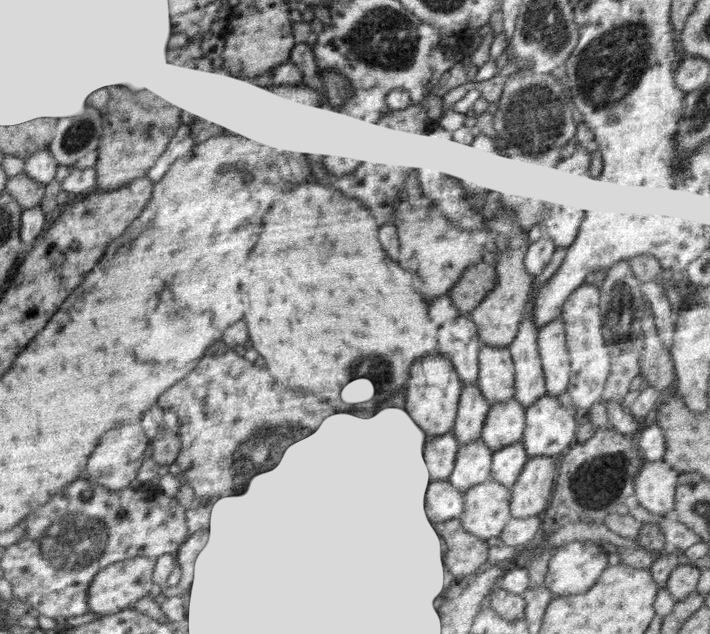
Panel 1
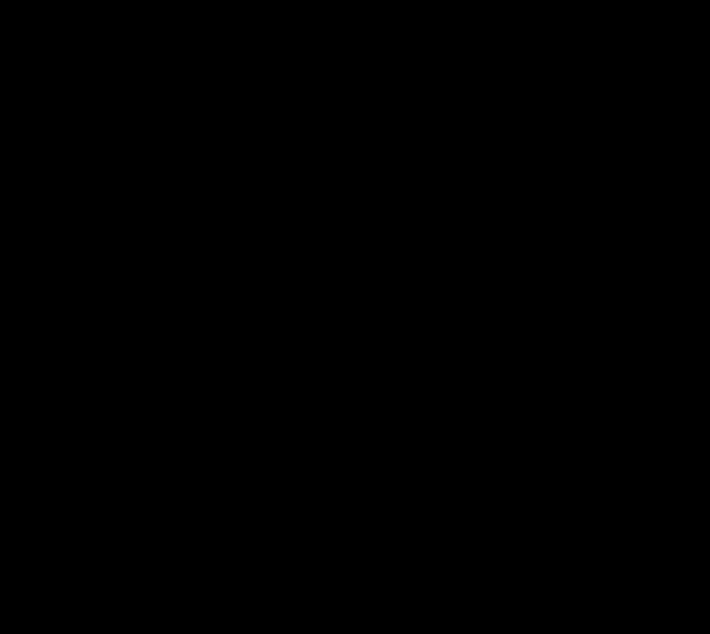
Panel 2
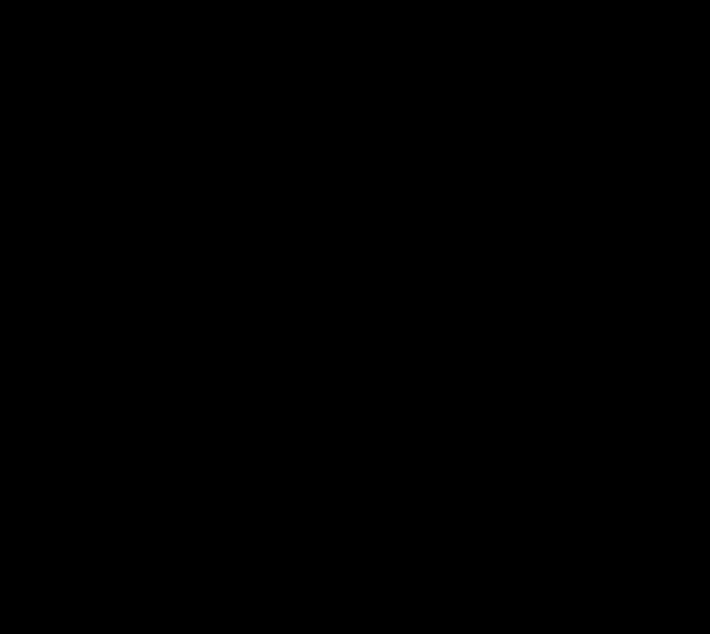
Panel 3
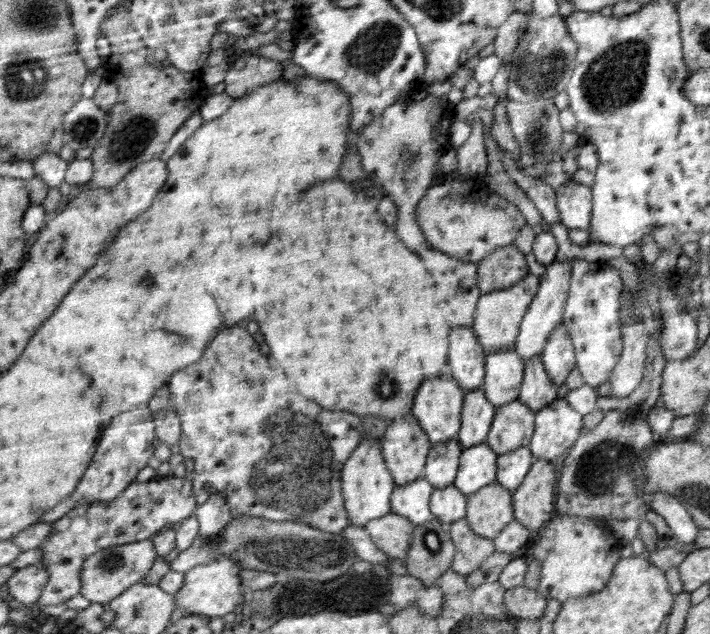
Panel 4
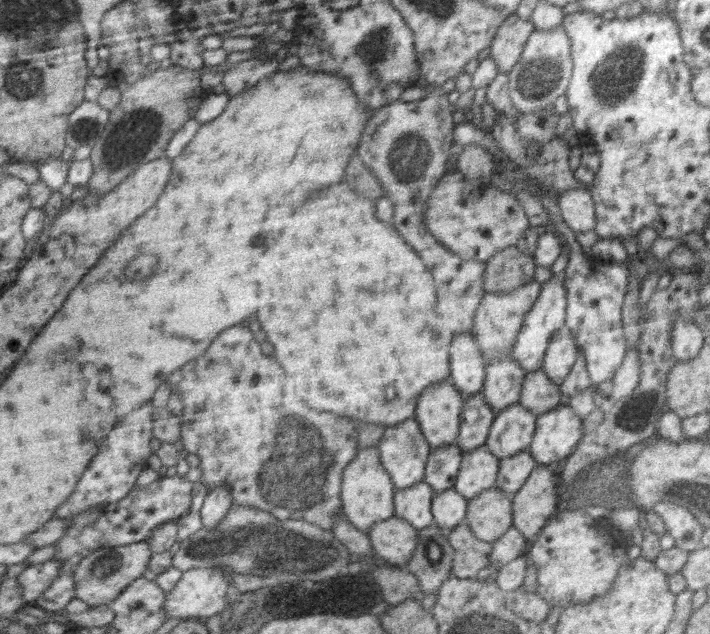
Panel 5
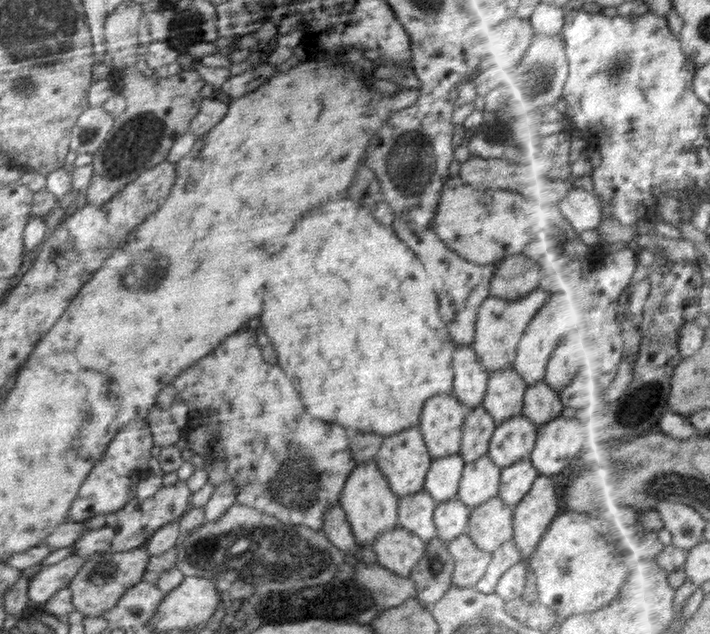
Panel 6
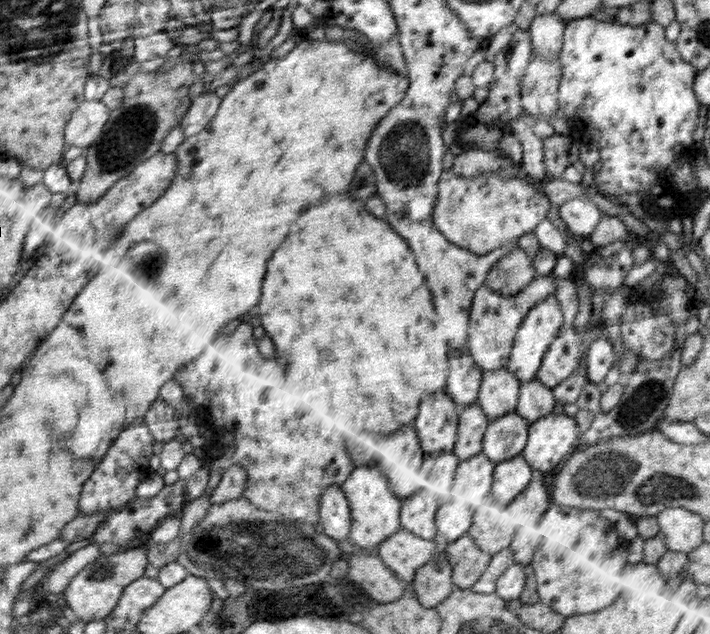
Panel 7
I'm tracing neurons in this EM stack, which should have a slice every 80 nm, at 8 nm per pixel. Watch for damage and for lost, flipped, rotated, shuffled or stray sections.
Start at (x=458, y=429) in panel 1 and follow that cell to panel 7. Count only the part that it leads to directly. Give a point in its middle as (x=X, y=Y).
(x=473, y=423)

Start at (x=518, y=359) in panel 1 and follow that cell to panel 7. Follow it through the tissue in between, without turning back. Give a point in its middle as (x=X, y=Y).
(x=537, y=401)

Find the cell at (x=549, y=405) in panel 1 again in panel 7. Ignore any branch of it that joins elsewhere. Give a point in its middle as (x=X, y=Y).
(x=551, y=438)

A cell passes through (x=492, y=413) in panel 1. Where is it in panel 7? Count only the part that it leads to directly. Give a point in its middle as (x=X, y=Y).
(x=506, y=437)

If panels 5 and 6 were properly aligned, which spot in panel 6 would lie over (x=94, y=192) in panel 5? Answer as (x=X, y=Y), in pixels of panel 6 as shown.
(x=96, y=197)

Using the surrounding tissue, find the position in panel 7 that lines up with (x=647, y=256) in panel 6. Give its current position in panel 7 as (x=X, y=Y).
(x=645, y=259)

